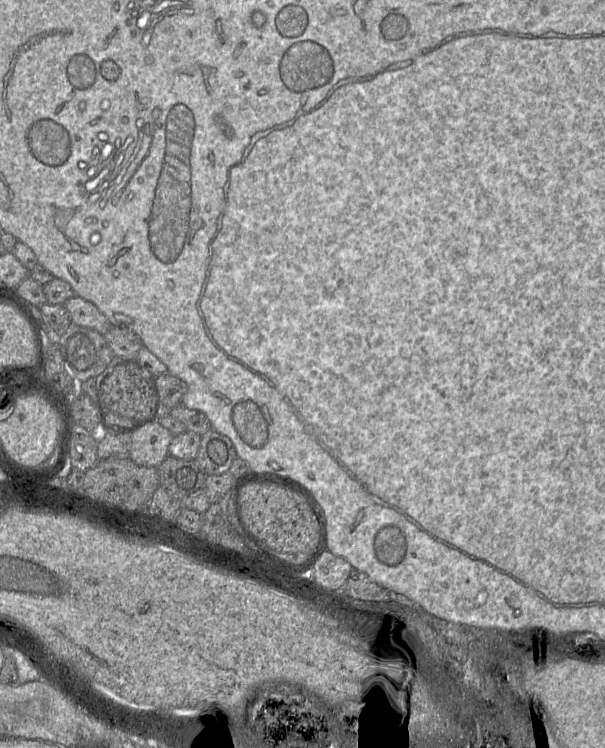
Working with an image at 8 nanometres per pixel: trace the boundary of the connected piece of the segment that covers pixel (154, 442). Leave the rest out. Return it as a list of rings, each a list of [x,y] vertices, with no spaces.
[[[157,420],[131,433],[128,457],[137,465],[158,467],[168,456],[174,435]]]

